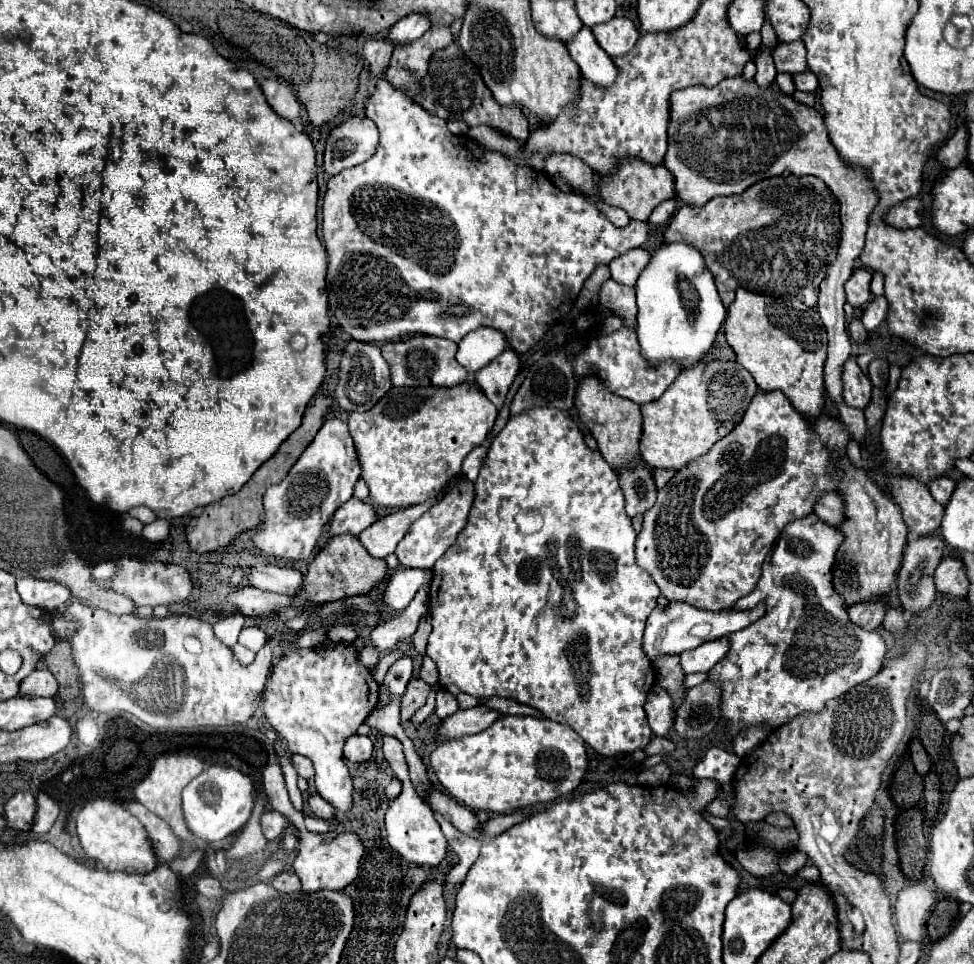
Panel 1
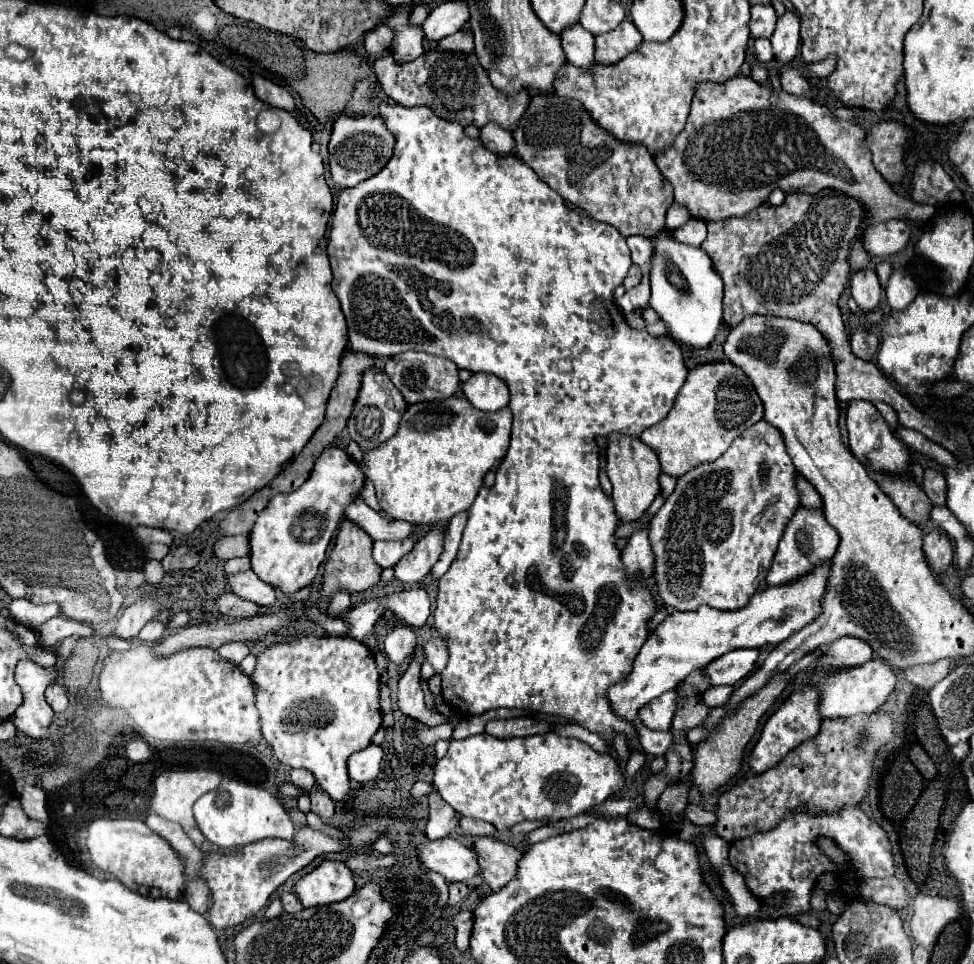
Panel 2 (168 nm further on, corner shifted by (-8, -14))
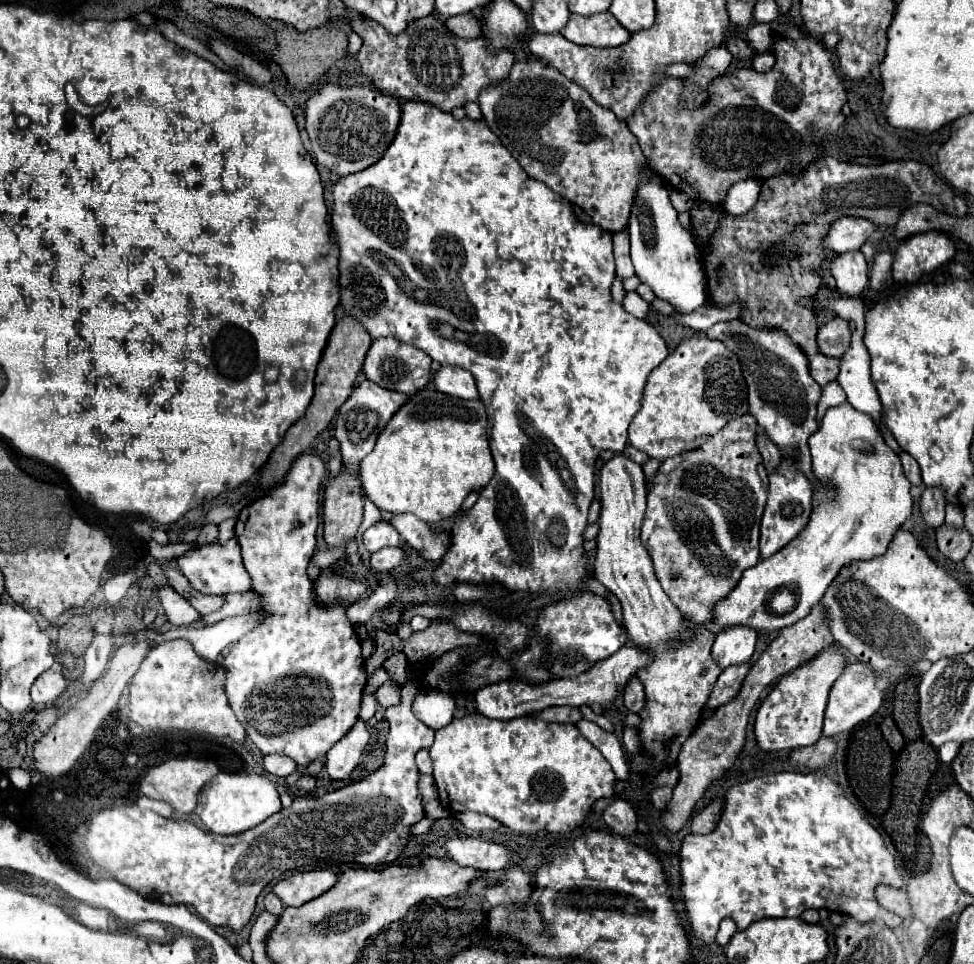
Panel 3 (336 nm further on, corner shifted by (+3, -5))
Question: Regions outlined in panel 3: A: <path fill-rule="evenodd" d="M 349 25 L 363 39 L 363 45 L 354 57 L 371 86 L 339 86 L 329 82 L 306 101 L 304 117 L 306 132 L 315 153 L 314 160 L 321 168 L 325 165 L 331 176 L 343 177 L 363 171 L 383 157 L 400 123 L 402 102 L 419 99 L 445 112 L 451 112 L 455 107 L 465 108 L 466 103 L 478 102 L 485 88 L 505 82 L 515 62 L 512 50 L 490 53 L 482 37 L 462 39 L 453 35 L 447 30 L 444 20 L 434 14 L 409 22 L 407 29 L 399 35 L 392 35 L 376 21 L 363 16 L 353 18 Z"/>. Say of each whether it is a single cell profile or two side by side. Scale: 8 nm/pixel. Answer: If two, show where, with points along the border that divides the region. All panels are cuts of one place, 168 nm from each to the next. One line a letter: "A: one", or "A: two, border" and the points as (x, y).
A: two, border (370, 86), (395, 97), (401, 102)

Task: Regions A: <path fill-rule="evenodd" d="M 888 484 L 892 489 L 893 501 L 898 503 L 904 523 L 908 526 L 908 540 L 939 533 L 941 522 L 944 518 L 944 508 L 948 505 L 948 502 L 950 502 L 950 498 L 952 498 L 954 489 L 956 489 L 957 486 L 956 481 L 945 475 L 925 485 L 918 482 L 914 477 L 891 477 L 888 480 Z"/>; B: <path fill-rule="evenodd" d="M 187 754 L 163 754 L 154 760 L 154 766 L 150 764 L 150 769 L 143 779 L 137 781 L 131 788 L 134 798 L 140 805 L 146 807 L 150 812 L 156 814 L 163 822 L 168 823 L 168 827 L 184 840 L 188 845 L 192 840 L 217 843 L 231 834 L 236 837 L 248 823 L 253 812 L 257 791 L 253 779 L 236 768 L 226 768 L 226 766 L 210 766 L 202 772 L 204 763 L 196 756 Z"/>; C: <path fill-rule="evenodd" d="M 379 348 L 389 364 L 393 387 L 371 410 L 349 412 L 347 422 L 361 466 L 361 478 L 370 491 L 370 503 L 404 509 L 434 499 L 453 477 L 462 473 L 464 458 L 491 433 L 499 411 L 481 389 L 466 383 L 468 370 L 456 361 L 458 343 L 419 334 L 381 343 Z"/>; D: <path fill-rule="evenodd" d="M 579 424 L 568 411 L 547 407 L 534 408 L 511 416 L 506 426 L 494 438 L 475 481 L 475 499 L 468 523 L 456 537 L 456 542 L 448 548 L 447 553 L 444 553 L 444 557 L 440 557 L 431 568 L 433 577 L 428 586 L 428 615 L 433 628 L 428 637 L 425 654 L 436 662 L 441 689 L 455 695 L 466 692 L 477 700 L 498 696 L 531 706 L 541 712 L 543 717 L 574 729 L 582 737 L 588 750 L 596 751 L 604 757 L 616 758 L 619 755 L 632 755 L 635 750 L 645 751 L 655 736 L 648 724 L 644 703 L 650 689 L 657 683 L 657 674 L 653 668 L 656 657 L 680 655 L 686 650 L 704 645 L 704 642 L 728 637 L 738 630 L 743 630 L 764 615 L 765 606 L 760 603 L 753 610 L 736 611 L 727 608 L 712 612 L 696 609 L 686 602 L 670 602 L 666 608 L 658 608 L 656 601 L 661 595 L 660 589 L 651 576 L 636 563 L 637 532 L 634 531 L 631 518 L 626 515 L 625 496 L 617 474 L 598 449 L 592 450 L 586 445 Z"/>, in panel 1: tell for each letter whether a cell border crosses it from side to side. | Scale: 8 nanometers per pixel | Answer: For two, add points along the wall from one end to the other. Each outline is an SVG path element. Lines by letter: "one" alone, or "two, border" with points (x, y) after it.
A: two, border (927, 485), (931, 496), (944, 507)
B: two, border (202, 772), (198, 773), (180, 792), (182, 816), (192, 839)
C: two, border (465, 383), (459, 383), (451, 387), (393, 387)
D: two, border (656, 606), (646, 618), (642, 636), (642, 649), (652, 661)

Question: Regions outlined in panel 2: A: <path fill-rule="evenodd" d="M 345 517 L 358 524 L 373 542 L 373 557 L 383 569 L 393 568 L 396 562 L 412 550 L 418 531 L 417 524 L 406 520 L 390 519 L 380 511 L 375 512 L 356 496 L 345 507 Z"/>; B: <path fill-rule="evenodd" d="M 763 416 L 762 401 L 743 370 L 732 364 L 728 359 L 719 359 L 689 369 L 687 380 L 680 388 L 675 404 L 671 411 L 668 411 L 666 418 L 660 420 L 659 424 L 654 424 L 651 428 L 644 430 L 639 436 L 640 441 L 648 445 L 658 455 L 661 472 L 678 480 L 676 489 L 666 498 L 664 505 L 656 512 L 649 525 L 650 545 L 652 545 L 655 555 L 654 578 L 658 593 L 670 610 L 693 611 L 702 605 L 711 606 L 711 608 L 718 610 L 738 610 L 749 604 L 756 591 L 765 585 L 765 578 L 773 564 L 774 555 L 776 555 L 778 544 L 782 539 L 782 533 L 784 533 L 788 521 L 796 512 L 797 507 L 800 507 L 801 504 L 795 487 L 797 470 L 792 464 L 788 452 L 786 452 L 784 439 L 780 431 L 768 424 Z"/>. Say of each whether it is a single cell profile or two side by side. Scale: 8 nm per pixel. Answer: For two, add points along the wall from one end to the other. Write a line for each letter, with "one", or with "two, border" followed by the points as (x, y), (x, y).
A: two, border (413, 537), (409, 536), (400, 540), (381, 539), (375, 541)
B: two, border (762, 419), (744, 429), (731, 442), (722, 455), (710, 462), (697, 463), (677, 479)

